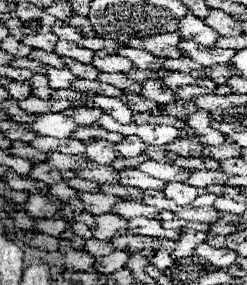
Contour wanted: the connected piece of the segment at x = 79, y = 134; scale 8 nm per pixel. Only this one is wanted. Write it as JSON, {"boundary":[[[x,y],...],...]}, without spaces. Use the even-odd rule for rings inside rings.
{"boundary":[[[80,126],[76,132],[72,132],[72,138],[78,138],[78,140],[84,140],[84,142],[90,142],[90,140],[110,140],[110,142],[122,142],[124,136],[118,134],[118,132],[110,132],[110,130],[104,130],[100,126]]]}

